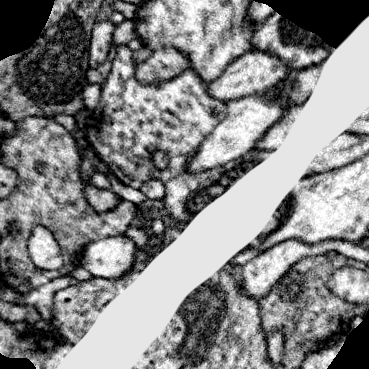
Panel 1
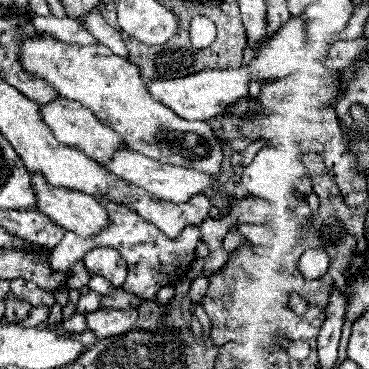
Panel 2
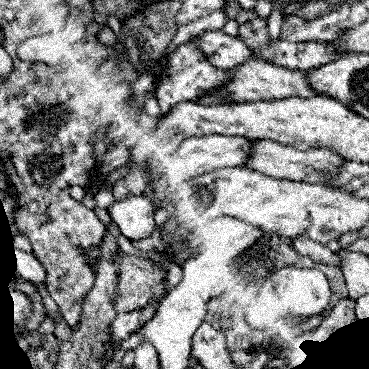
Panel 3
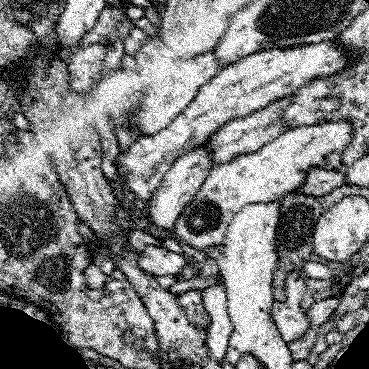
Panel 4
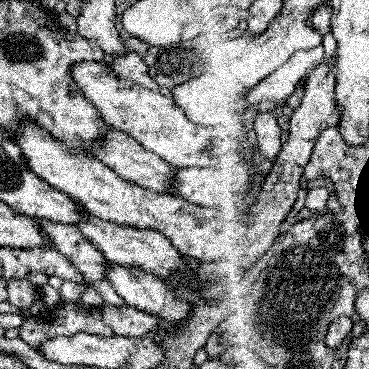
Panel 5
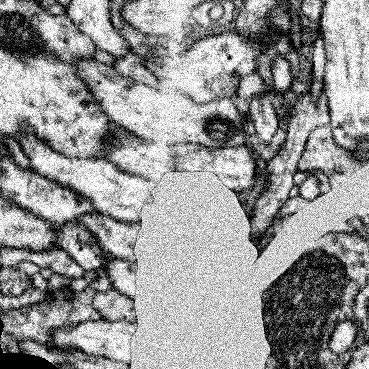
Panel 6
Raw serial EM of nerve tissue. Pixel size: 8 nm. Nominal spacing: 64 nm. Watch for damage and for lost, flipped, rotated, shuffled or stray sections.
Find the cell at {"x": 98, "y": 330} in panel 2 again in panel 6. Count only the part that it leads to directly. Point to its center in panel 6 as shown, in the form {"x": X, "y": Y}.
{"x": 114, "y": 306}

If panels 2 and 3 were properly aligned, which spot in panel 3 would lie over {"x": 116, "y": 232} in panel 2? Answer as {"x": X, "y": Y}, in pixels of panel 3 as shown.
{"x": 236, "y": 84}

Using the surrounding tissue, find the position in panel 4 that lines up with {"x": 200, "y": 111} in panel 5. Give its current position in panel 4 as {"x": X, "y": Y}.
{"x": 243, "y": 223}

